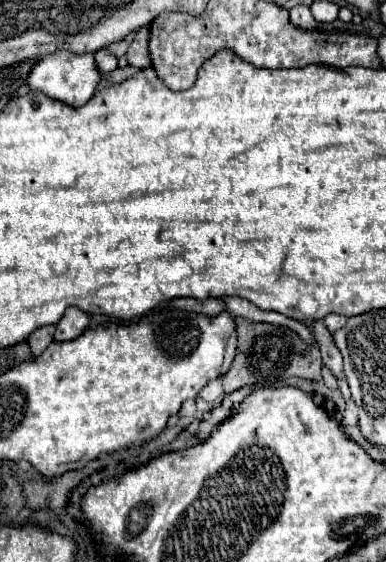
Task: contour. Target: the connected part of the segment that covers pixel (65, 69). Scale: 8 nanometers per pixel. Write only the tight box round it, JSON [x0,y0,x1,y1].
[26,53,100,107]

